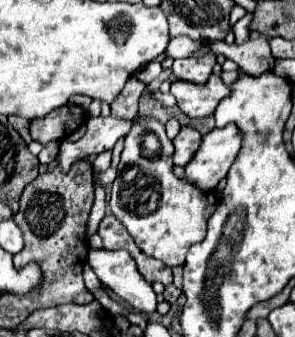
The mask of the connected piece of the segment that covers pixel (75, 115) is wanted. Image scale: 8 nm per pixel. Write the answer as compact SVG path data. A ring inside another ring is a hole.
M67 104L67 106L55 108L49 116L35 118L31 122L31 136L41 144L47 144L49 140L61 140L69 132L73 132L85 118L87 118L87 110L79 106L73 108Z

